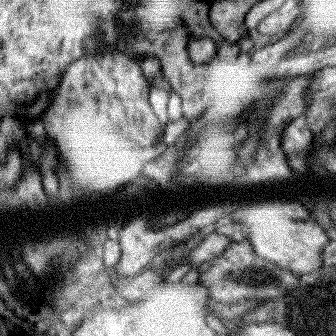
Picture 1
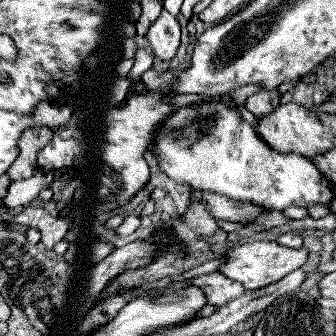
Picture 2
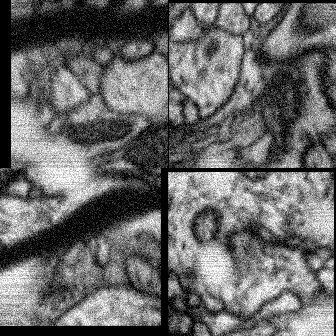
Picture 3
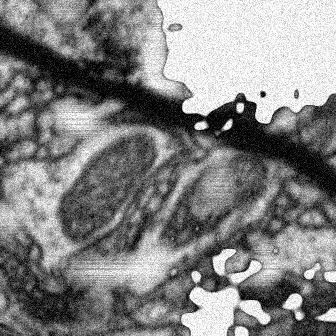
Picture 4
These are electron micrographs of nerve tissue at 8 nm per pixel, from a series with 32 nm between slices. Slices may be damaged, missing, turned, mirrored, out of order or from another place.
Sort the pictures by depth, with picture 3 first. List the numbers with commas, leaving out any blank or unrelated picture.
3, 4, 1, 2

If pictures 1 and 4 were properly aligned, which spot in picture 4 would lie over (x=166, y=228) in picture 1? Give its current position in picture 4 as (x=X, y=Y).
(x=180, y=246)

